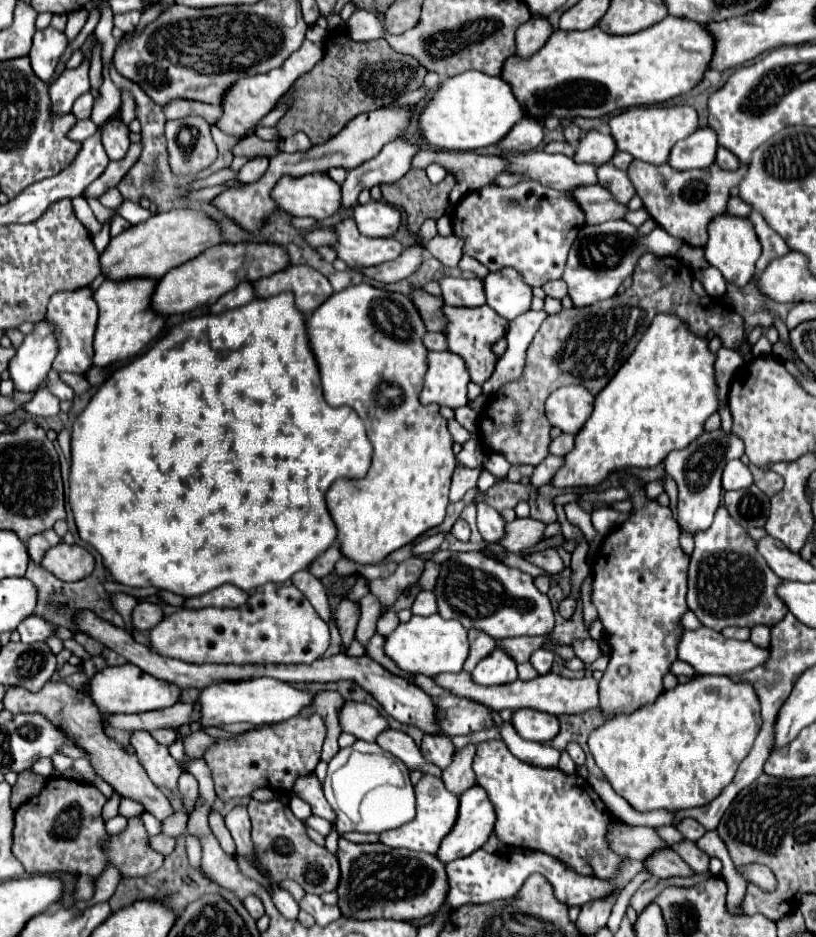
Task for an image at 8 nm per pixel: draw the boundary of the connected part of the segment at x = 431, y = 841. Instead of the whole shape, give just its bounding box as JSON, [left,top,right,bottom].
[381,776,459,854]

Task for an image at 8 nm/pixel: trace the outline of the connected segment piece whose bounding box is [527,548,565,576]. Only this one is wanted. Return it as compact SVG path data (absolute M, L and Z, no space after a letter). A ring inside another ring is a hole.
M547 548L547 550L543 550L543 552L531 554L527 560L533 562L535 566L543 568L545 572L553 574L553 576L557 576L557 574L563 572L563 568L565 568L565 564L563 564L563 560L561 560L561 556L557 554L555 548Z

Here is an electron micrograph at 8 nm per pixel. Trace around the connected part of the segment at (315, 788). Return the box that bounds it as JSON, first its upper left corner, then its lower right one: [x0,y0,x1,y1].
[293,774,337,824]

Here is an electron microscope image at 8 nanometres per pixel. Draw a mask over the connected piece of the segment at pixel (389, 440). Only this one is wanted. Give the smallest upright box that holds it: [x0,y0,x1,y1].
[307,284,455,566]

